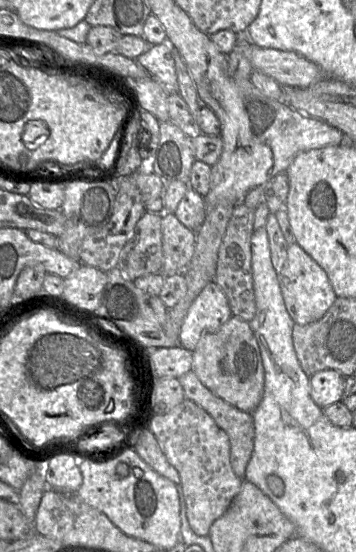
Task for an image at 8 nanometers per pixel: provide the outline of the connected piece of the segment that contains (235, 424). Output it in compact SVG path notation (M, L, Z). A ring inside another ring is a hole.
M193 371L183 374L178 380L183 388L185 399L192 400L204 409L215 423L227 434L229 439L230 465L233 472L239 478L244 479L246 467L254 448L255 431L252 414L241 411L217 397L201 383Z

